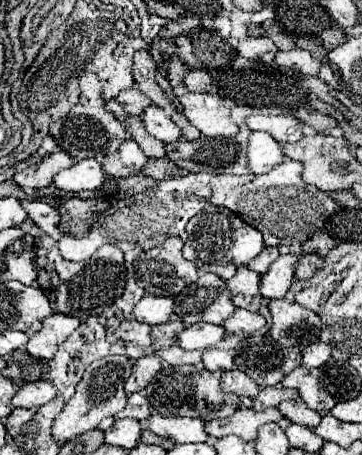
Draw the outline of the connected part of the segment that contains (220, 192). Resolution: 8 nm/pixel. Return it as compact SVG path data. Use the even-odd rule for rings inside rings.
M285 160L275 166L271 172L261 176L233 176L233 174L217 174L211 180L213 196L211 204L225 206L233 210L247 224L257 228L263 234L267 246L293 246L303 244L315 232L325 230L329 216L339 208L339 204L323 190L311 188L301 180L303 164Z

